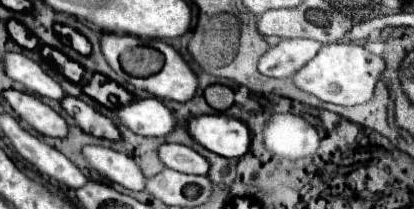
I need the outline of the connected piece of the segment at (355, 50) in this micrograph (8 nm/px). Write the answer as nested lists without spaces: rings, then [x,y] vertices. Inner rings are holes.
[[[330,43],[322,45],[316,57],[310,59],[300,71],[296,71],[292,79],[294,85],[298,85],[302,91],[312,93],[322,101],[336,105],[360,105],[372,97],[382,69],[384,61],[356,43]]]

